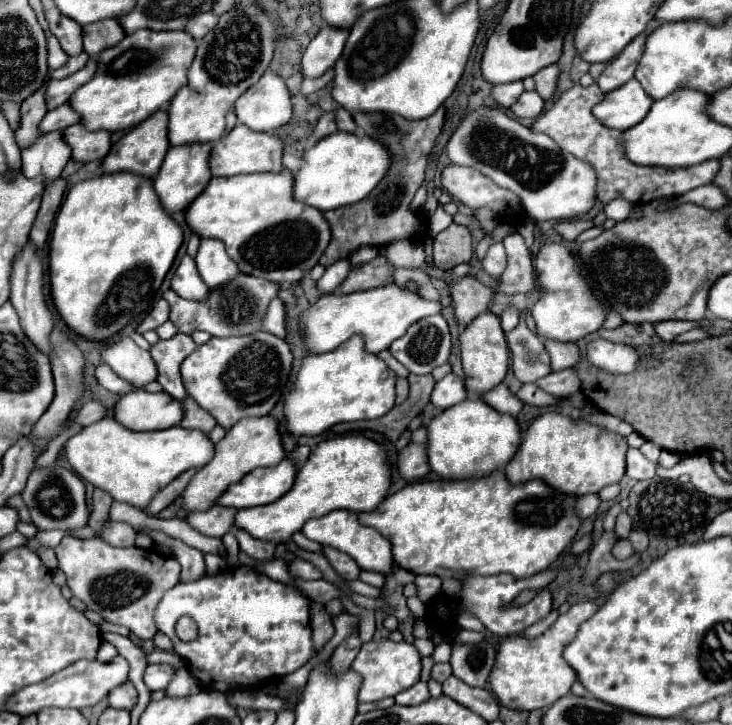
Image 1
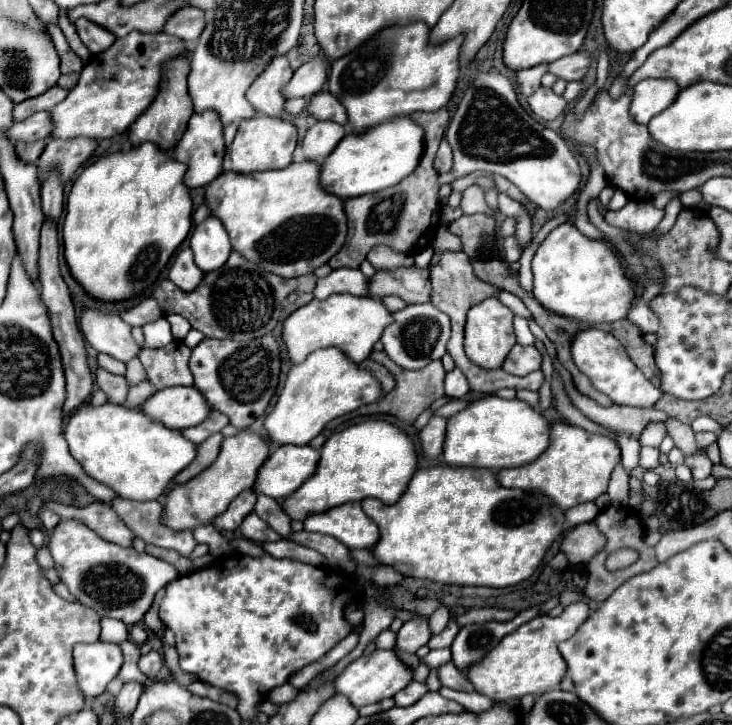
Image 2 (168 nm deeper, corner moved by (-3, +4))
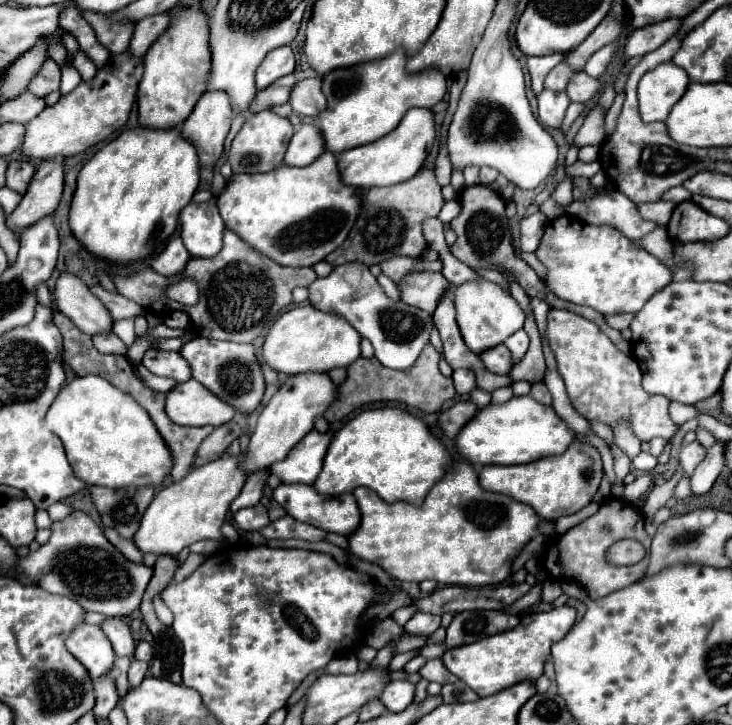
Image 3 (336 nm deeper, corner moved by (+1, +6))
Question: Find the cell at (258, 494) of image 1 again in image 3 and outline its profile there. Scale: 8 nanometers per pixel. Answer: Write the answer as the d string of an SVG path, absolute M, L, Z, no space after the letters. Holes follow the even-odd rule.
M311 430L285 460L271 464L269 472L277 476L283 484L313 484L323 466L323 456L331 434L321 434Z

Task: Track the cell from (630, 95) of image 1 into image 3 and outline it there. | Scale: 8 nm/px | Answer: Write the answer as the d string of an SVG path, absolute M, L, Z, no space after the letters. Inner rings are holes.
M673 62L659 64L639 80L639 112L641 120L663 122L673 104L685 94L689 78L685 70Z

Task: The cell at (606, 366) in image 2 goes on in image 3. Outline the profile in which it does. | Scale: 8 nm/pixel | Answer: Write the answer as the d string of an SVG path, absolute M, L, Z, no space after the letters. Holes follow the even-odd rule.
M549 310L547 338L555 352L557 368L567 386L569 400L581 416L605 422L609 426L621 418L627 418L641 442L649 442L657 436L671 440L679 432L679 426L673 424L667 414L669 400L665 396L649 394L641 388L639 364L619 352L597 324L567 310Z

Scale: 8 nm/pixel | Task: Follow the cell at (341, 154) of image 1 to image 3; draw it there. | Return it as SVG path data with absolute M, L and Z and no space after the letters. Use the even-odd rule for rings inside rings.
M411 108L399 126L385 134L381 140L375 140L373 144L365 144L361 148L345 150L337 156L341 182L353 188L371 188L371 186L391 186L397 182L405 182L411 176L417 174L417 170L423 166L431 146L435 140L435 122L433 112L427 108Z

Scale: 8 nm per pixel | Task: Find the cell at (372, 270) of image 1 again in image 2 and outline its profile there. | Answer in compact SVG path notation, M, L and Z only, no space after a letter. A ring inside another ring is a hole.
M397 268L391 272L377 272L371 278L371 294L399 296L407 304L423 304L431 300L431 274L429 268Z

